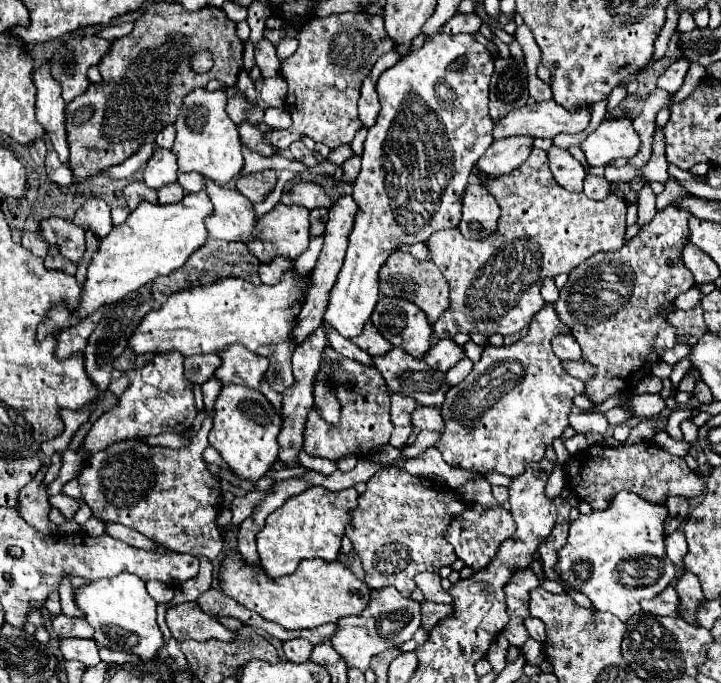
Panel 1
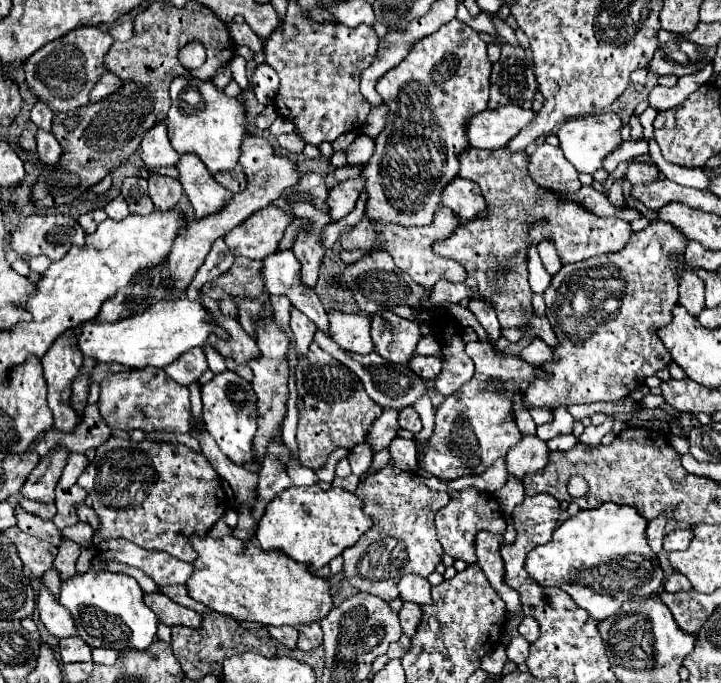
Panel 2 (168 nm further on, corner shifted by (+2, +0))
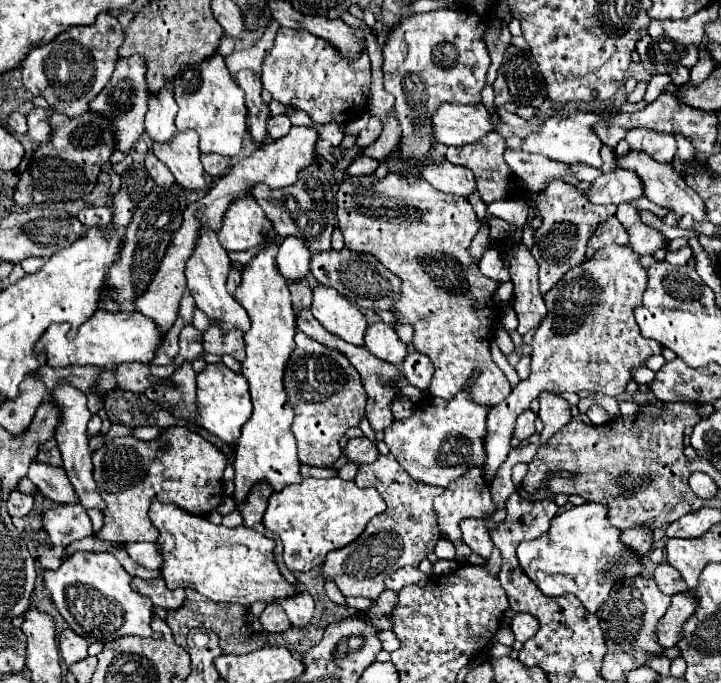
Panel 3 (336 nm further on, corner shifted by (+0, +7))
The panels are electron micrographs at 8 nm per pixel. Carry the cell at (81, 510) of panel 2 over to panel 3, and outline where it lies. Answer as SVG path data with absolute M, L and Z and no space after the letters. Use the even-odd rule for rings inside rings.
M32 463L28 471L28 479L40 489L42 495L52 499L58 505L72 505L78 503L78 495L74 495L74 487L66 477L66 471L42 465L42 463Z

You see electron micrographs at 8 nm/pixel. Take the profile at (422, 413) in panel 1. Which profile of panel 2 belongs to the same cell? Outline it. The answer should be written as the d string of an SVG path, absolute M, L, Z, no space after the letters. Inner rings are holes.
M412 406L400 410L398 414L398 424L404 428L404 430L410 430L412 434L418 434L422 430L422 422L420 422L420 416L416 414L416 410Z

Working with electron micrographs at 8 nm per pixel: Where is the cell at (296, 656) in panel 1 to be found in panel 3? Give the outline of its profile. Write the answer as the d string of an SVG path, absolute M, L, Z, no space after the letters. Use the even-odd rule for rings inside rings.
M278 603L266 605L266 609L262 611L262 615L258 617L258 621L262 623L262 627L270 633L284 633L292 627L288 615L282 611L282 607Z

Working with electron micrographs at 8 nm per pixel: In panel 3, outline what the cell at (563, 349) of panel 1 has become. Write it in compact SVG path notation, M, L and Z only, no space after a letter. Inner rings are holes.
M522 245L510 249L510 279L514 283L512 307L518 315L518 333L524 335L538 327L546 317L546 305L538 291L538 263L534 255Z

